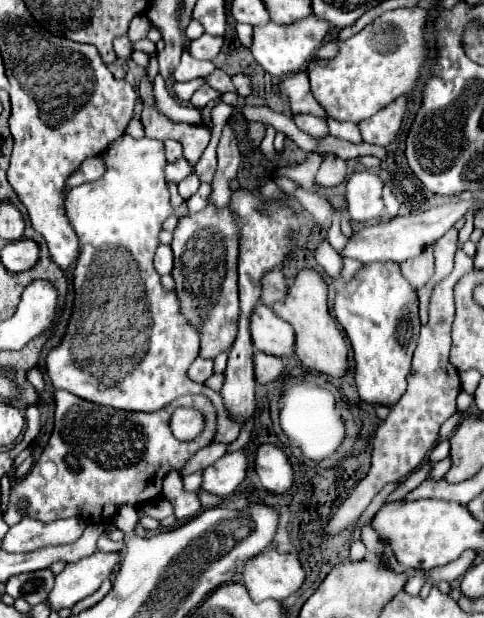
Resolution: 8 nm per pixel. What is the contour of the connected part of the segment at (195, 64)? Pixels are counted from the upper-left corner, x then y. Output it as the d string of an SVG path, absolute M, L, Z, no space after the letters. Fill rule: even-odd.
M188 50L182 52L182 60L174 70L174 80L178 82L186 82L186 80L194 80L194 78L202 78L214 72L214 64L208 60L196 60Z

